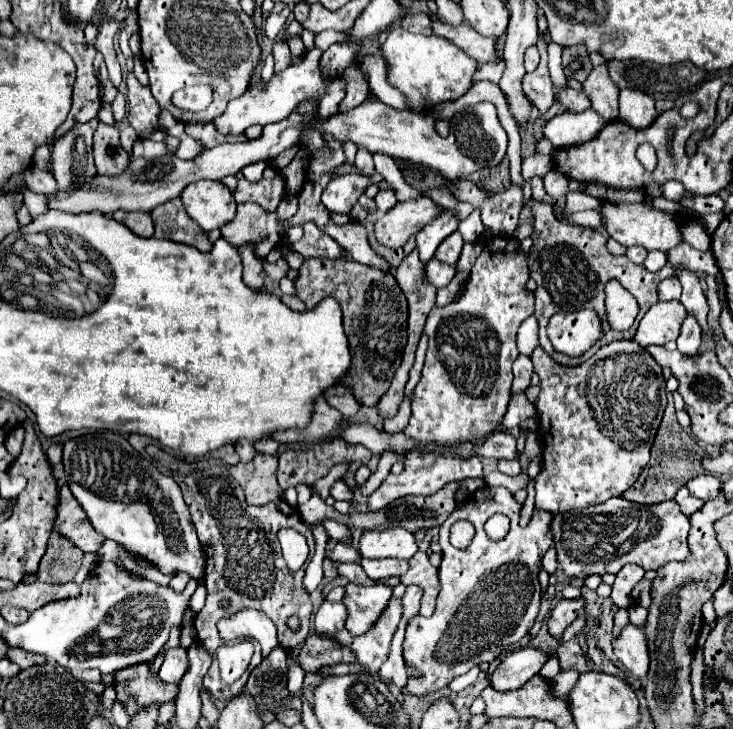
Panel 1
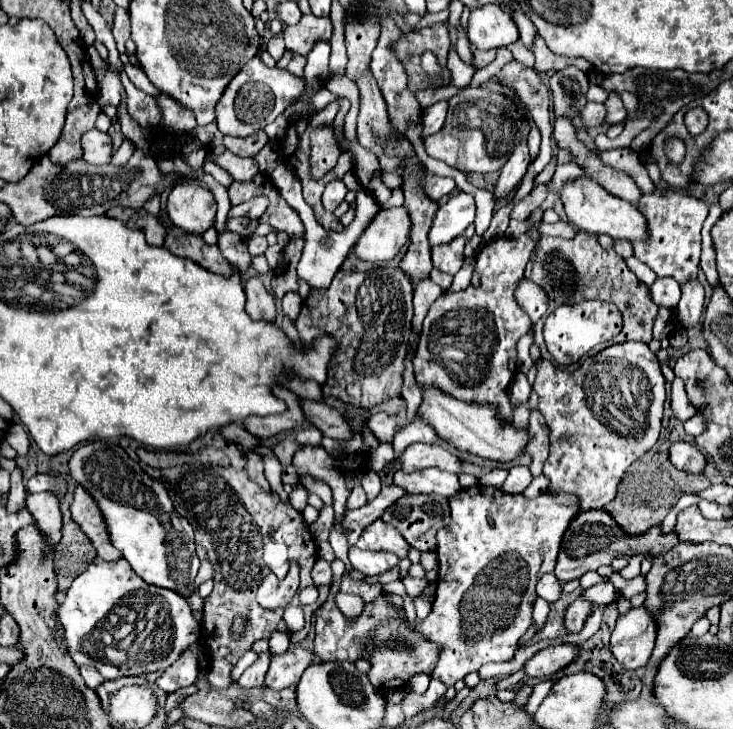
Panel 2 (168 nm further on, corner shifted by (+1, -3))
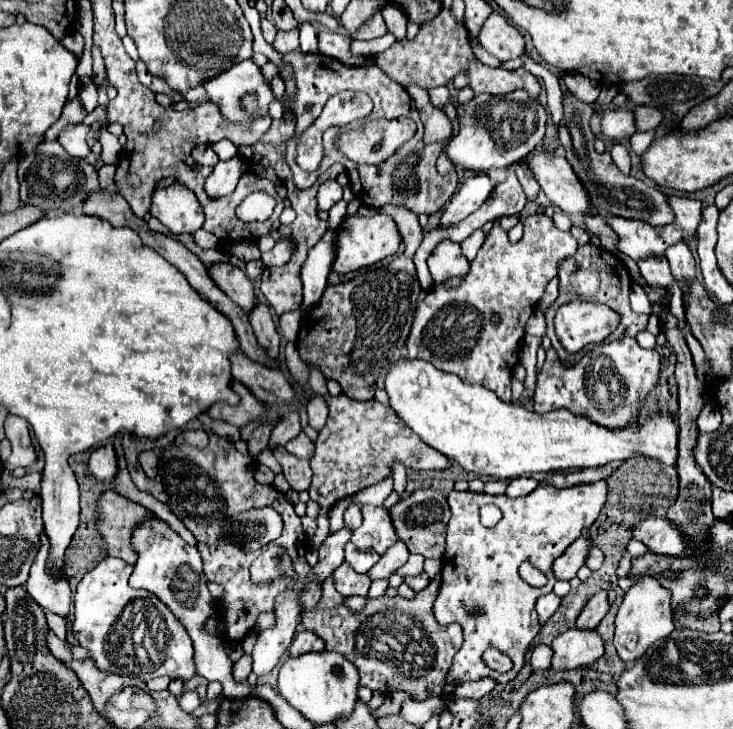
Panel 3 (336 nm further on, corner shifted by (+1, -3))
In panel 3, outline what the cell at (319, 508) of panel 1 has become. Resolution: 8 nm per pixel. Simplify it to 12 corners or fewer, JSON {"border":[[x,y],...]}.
{"border":[[417,489],[389,509],[411,553],[441,559],[447,497]]}

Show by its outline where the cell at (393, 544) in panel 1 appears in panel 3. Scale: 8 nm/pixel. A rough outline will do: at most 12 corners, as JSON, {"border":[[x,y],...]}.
{"border":[[363,505],[351,543],[383,555],[397,541],[389,511]]}

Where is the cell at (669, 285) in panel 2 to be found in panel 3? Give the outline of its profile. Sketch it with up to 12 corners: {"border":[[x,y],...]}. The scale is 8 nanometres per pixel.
{"border":[[643,259],[639,271],[649,285],[673,287],[667,259]]}

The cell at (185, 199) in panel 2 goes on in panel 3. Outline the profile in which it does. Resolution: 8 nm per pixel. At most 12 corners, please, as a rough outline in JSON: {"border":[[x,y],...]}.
{"border":[[183,183],[157,189],[151,215],[171,233],[195,233],[205,213]]}

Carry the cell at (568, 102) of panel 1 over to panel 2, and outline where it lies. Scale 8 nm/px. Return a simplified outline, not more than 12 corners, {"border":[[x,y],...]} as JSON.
{"border":[[587,103],[581,111],[587,127],[605,125],[605,105]]}

